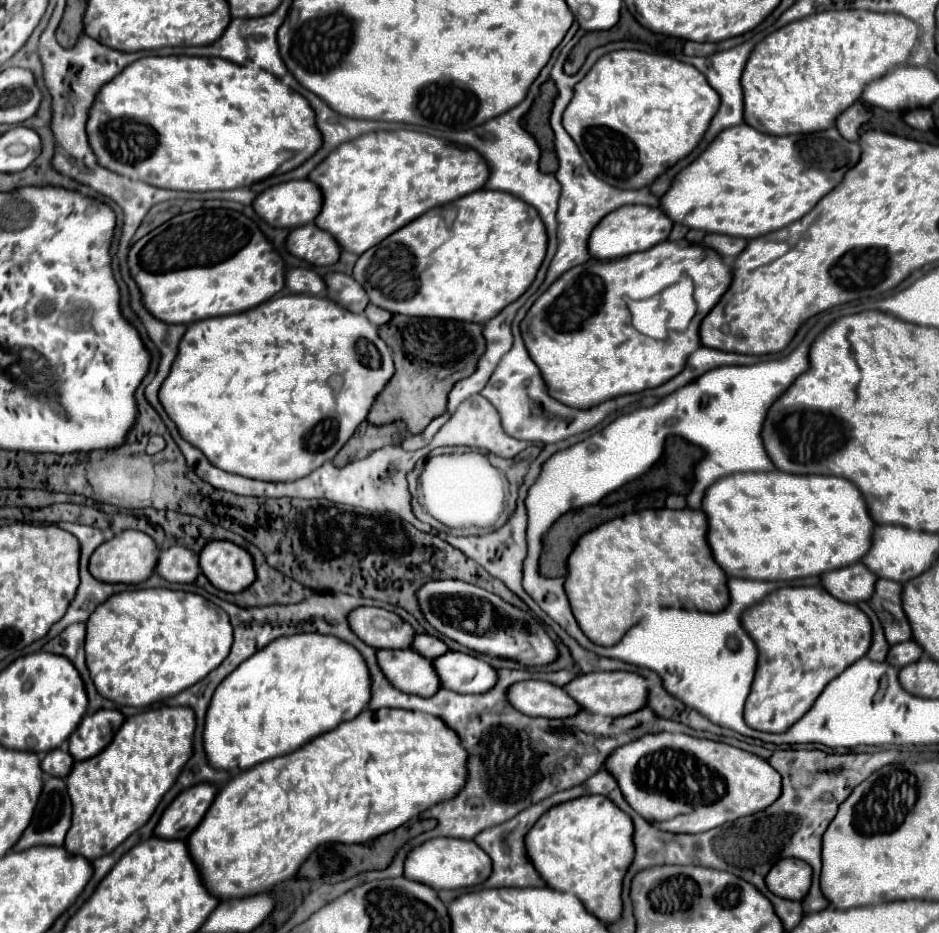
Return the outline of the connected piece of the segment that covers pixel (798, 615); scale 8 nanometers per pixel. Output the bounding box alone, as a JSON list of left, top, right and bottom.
[741,585,873,733]

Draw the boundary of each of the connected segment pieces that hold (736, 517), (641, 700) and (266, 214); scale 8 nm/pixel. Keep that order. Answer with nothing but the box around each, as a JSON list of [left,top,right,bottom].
[[703,471,875,581],[563,671,647,717],[253,179,321,229]]

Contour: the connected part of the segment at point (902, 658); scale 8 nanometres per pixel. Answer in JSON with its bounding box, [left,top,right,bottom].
[887,641,923,669]

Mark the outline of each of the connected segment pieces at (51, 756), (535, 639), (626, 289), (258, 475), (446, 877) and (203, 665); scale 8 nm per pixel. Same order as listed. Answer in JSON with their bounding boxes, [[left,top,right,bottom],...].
[[41,749,75,779],[417,579,559,667],[523,239,733,409],[159,293,393,481],[405,839,491,891],[87,589,233,707]]

